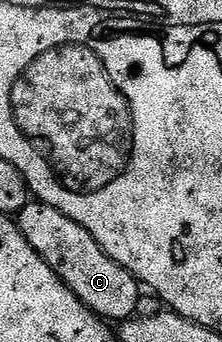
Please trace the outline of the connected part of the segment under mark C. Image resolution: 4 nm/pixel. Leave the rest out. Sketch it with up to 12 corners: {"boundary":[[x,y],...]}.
{"boundary":[[42,202],[19,231],[108,322],[136,315],[141,285],[77,222]]}

